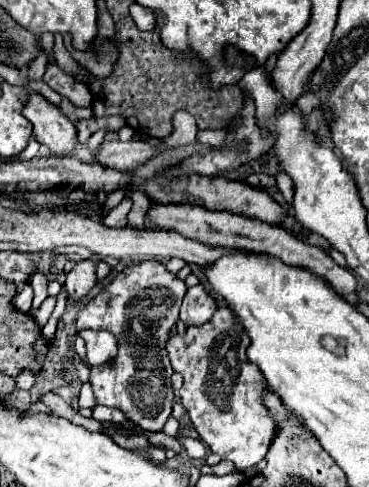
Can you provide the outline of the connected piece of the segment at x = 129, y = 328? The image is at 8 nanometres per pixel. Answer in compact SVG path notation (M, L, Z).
M148 259L140 263L130 263L94 299L90 299L76 317L78 331L84 331L84 329L110 331L118 339L116 357L112 357L108 363L102 363L98 367L90 367L90 385L92 385L96 403L106 407L118 407L132 423L136 423L140 429L146 429L146 431L162 431L164 423L172 413L174 387L170 383L170 377L174 369L170 365L166 345L172 335L170 331L178 323L178 309L184 293L186 293L184 281L180 281L174 273L168 273L160 261Z

